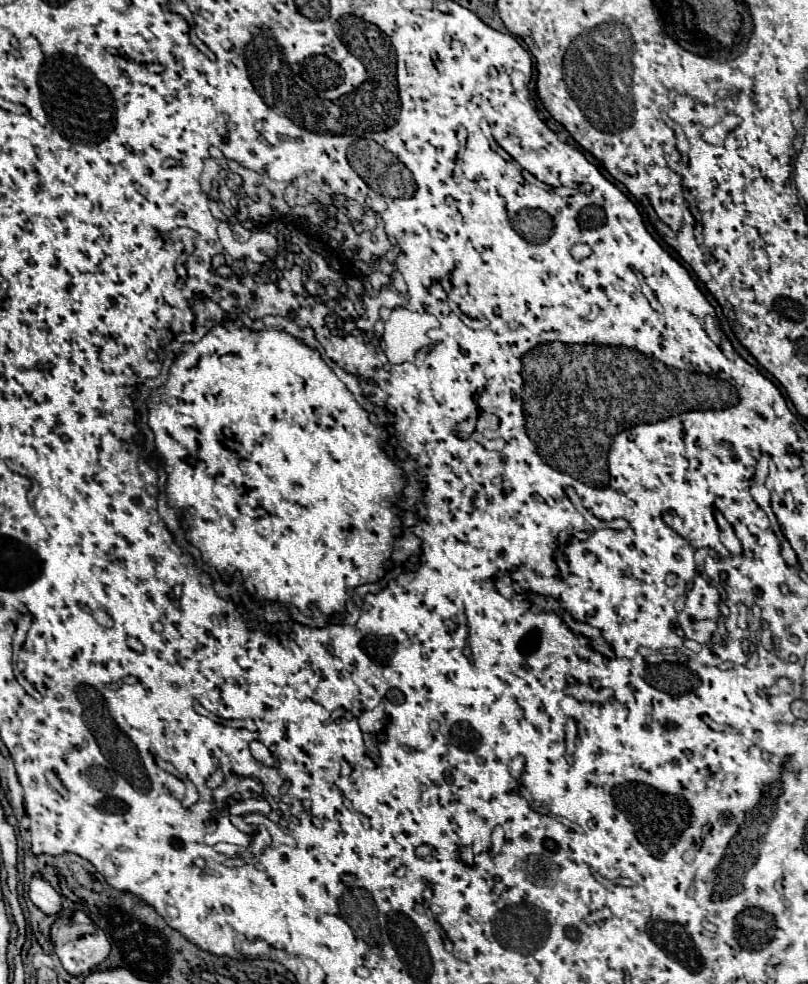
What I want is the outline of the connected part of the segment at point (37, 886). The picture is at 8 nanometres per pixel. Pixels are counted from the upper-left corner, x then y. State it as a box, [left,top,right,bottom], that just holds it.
[29,874,61,916]

